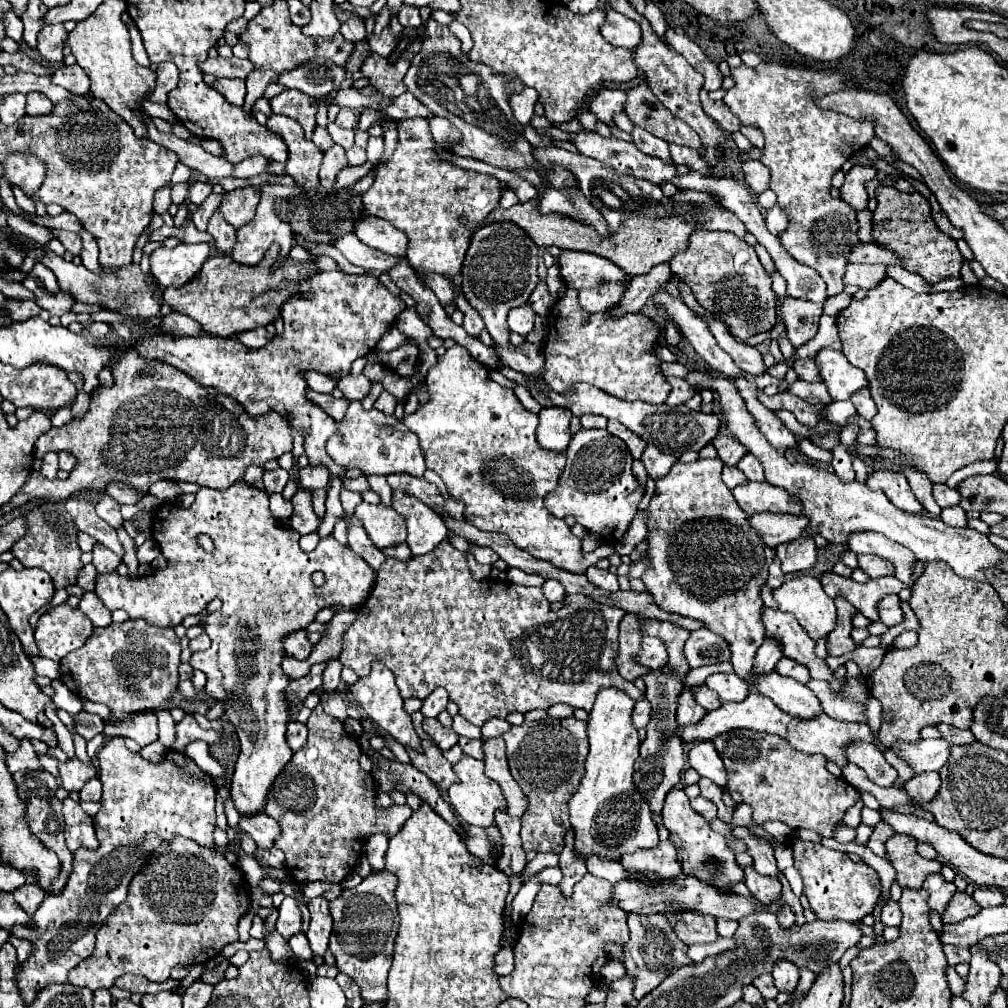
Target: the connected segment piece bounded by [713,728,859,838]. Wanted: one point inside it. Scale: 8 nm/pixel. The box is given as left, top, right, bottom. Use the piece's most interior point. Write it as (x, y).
(779, 783)

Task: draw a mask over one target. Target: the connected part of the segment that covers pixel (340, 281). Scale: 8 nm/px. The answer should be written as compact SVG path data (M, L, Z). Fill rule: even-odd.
M341 270L313 272L307 280L311 286L309 296L293 294L281 304L285 330L281 336L273 336L263 348L247 348L231 336L217 338L207 332L199 336L157 334L141 338L133 348L145 360L165 362L185 372L197 384L231 396L253 418L275 410L303 434L309 462L325 466L331 478L343 480L347 468L335 464L325 450L327 440L337 434L337 422L315 402L307 400L309 386L303 374L315 370L327 376L347 376L355 358L375 350L379 338L405 310L405 302L377 284L377 279L367 274L345 274Z

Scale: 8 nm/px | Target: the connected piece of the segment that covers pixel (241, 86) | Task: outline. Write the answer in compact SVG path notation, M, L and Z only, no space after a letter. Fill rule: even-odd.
M215 80L213 88L225 96L225 100L233 106L243 106L245 98L245 80Z

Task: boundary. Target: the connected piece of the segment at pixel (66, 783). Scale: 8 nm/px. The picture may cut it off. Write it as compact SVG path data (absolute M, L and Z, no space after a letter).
M71 758L69 762L65 762L65 764L59 764L59 778L61 778L61 786L67 790L67 792L79 792L83 786L85 786L85 782L89 780L89 778L93 778L93 774L97 774L95 772L95 766L91 764L91 766L87 766L87 764L83 764L83 762L79 762L77 758Z

